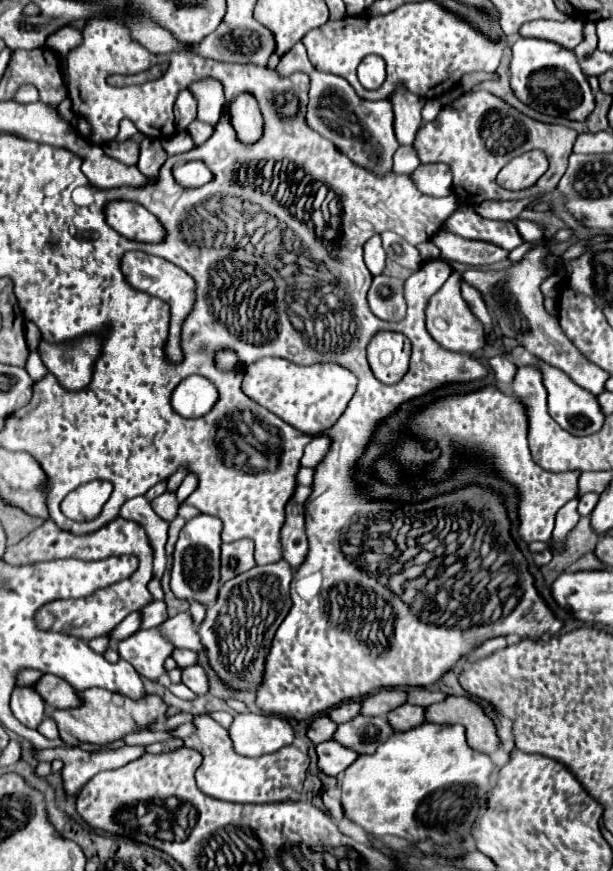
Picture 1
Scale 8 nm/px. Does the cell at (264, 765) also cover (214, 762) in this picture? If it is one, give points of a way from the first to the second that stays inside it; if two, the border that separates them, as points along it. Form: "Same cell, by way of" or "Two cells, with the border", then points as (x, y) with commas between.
Same cell, by way of (239, 771)

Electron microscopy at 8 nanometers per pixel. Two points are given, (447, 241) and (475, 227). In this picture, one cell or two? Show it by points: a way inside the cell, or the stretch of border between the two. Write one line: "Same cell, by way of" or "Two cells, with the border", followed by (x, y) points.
Two cells, with the border (444, 229), (453, 232), (453, 234), (461, 235), (463, 238), (484, 240), (485, 242), (496, 244), (509, 251)

